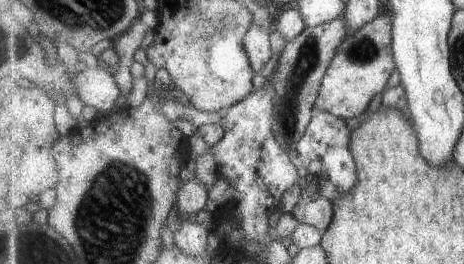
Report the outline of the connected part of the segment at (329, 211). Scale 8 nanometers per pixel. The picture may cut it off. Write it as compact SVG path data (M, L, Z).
M311 195L300 199L294 210L295 217L302 224L310 224L326 232L335 218L335 203L324 196Z

